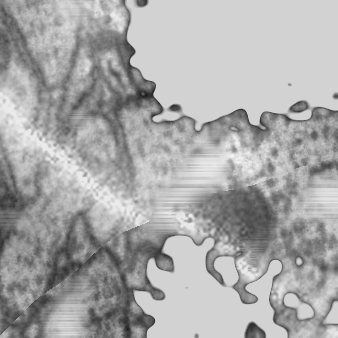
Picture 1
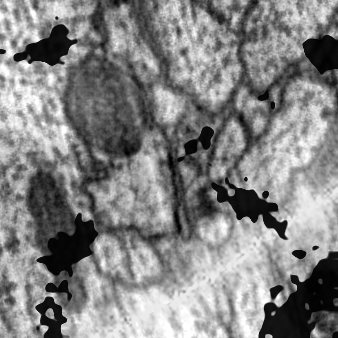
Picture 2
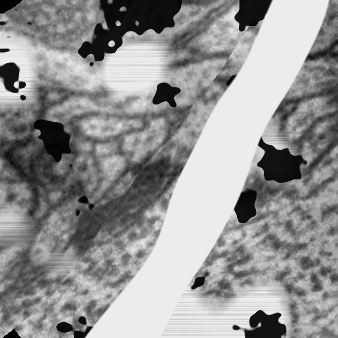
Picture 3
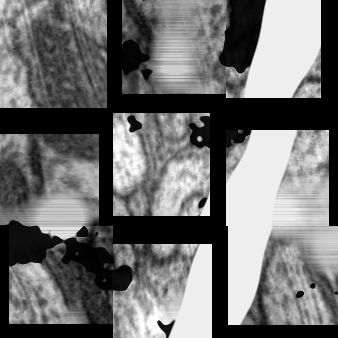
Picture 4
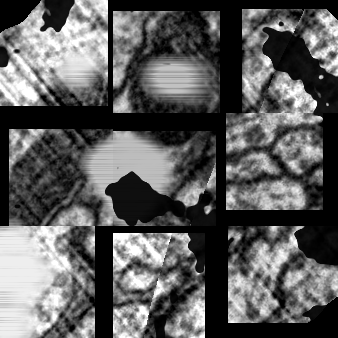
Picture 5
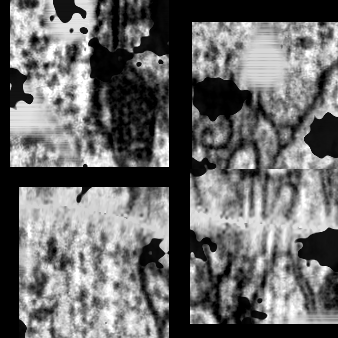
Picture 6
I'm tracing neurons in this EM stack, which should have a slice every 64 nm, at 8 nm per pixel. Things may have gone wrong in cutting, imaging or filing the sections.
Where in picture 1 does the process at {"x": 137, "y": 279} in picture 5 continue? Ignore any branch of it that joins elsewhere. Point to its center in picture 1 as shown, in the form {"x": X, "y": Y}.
{"x": 92, "y": 133}

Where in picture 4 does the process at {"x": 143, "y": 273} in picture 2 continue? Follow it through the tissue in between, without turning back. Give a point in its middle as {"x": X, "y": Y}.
{"x": 124, "y": 257}

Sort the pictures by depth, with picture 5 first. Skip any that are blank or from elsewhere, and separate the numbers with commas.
5, 4, 2, 1, 6, 3

